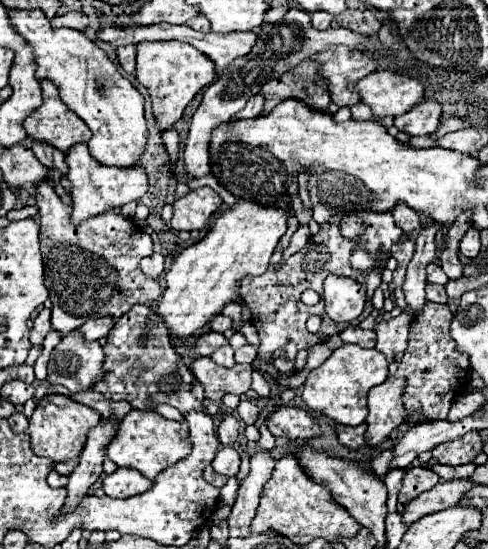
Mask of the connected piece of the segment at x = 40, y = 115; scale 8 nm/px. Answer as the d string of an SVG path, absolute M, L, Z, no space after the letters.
M40 80L40 86L44 102L24 120L28 136L40 142L50 142L62 152L66 152L74 144L88 142L92 136L88 126L60 100L54 82Z

